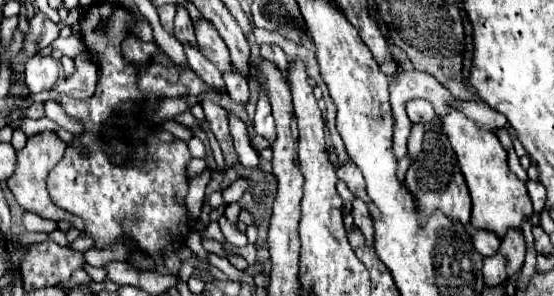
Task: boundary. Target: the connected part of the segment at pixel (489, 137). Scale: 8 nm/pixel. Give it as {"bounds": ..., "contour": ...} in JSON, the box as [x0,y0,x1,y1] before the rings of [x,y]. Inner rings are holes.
{"bounds":[443,108,533,238],"contour":[[[451,108],[451,112],[443,118],[443,132],[447,134],[461,172],[467,180],[471,198],[473,198],[473,212],[471,212],[471,226],[477,230],[489,230],[495,236],[503,238],[509,228],[521,230],[523,222],[531,218],[533,206],[525,188],[525,182],[521,182],[513,172],[509,172],[507,166],[507,152],[499,144],[497,136],[491,132],[481,130],[475,122],[467,120],[459,110]]]}

